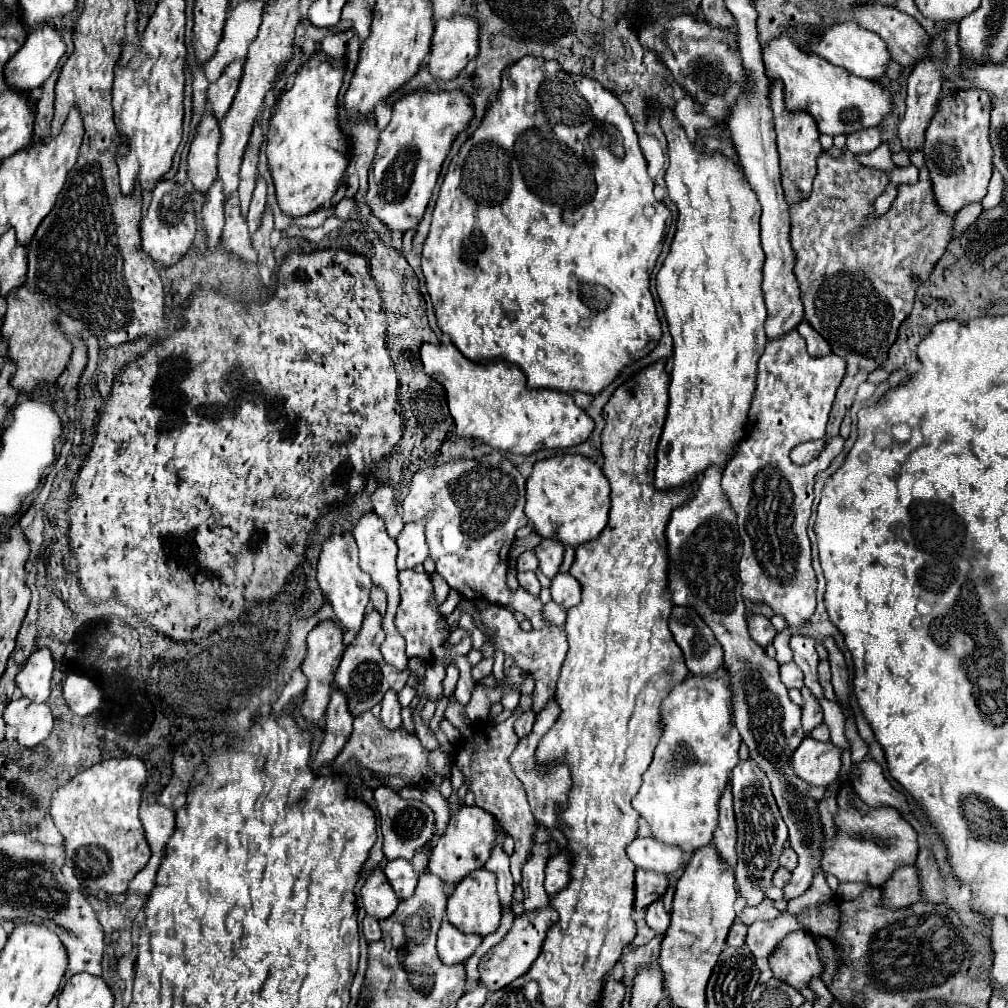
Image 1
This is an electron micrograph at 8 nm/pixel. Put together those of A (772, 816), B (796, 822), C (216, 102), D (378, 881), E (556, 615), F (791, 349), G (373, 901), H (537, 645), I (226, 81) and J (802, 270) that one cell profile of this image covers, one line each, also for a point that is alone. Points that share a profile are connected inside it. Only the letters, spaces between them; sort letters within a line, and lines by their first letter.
A
B
C I
D G
E
F
H
J

